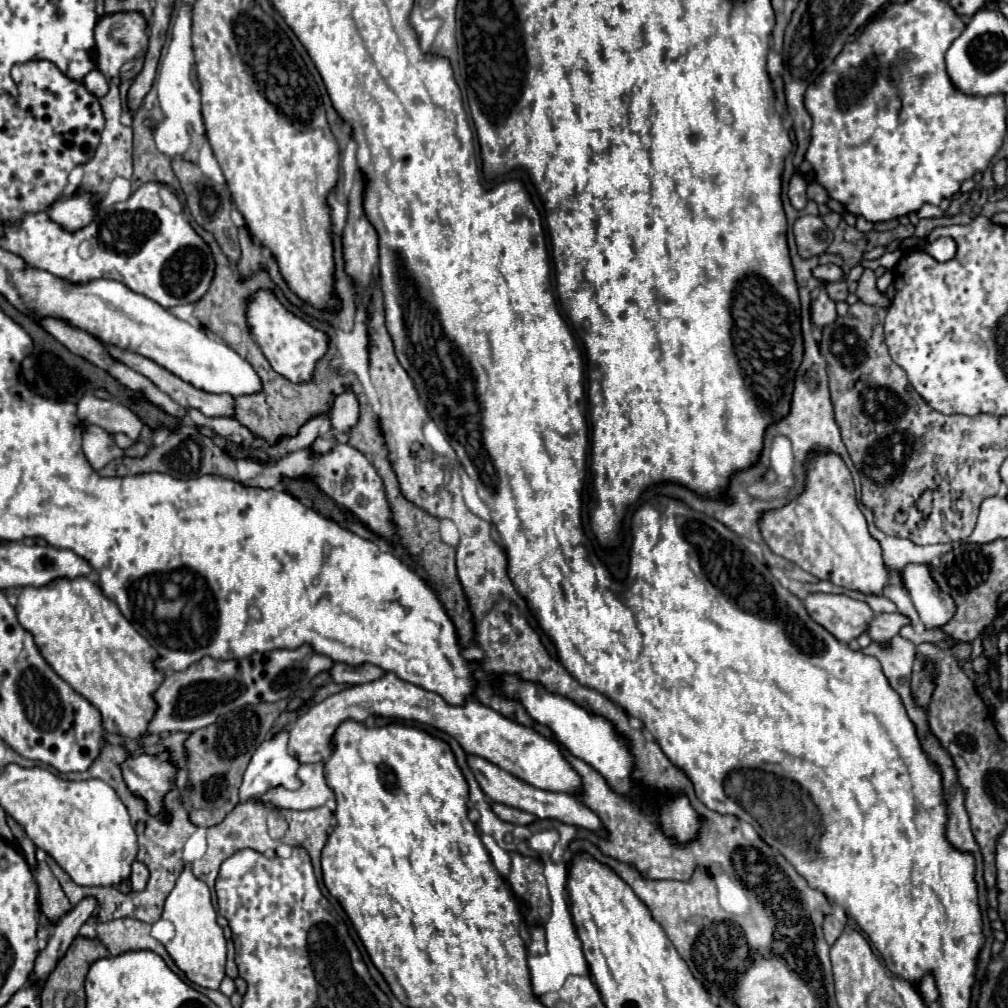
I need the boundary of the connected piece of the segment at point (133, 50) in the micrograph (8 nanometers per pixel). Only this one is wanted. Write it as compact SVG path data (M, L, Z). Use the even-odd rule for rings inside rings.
M128 12L128 14L112 14L112 16L104 16L98 20L96 24L96 64L98 68L108 76L108 78L134 78L138 74L138 70L142 68L144 62L144 54L148 50L148 34L146 34L146 22L138 12ZM140 56L138 64L134 70L130 70L128 74L120 72L120 66L134 58Z

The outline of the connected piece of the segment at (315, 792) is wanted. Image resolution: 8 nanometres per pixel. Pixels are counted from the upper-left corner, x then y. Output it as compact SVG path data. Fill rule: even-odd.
M304 764L298 768L296 776L302 782L298 790L286 790L284 786L274 786L260 796L260 802L268 808L278 810L312 810L324 806L324 802L334 796L324 782L322 764Z

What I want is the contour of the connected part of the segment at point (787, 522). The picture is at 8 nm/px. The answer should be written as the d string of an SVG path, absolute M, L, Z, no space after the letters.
M810 452L804 462L804 476L804 490L798 498L794 498L778 510L762 512L758 526L764 536L764 542L774 554L798 564L802 570L814 574L820 580L830 580L836 586L856 590L862 594L882 596L884 588L890 582L890 570L882 560L882 548L878 540L870 534L866 518L858 508L856 490L848 466L834 452Z

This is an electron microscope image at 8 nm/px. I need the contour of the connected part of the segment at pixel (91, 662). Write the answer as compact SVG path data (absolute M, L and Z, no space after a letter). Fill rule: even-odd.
M86 576L72 580L58 578L40 588L26 586L18 594L16 614L20 626L34 636L40 654L54 668L54 672L100 710L106 732L120 734L124 740L142 742L146 736L146 726L156 710L152 694L162 684L164 674L152 666L152 660L158 656L156 650L136 632L136 628L132 628L132 624L128 624L128 620L124 620L116 604L102 594L100 586Z

